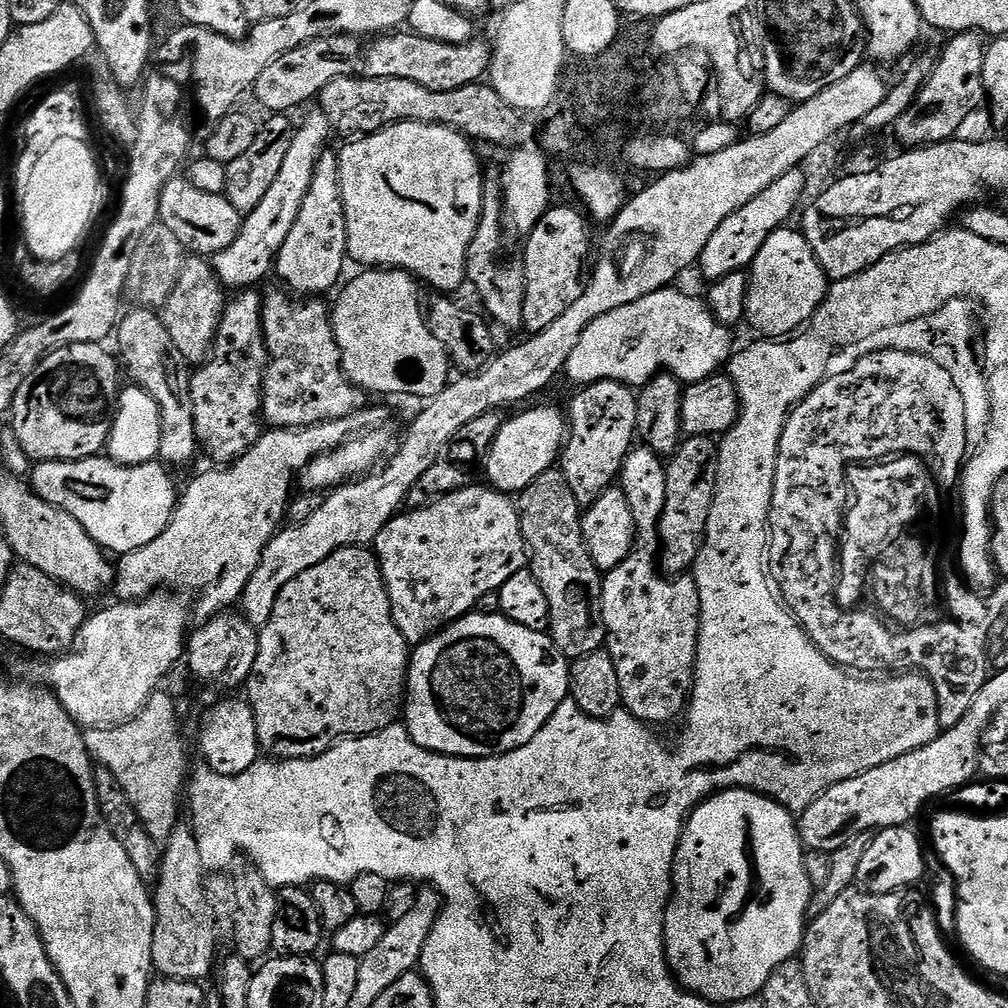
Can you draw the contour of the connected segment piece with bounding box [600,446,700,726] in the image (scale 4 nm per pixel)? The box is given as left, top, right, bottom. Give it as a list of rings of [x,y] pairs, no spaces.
[[[643,446],[633,447],[624,460],[618,487],[626,494],[626,502],[630,502],[630,514],[634,514],[636,544],[626,562],[603,573],[604,585],[600,599],[604,625],[608,627],[606,651],[614,658],[614,670],[618,670],[618,686],[622,686],[620,703],[634,718],[649,726],[661,726],[683,717],[696,677],[696,651],[700,633],[700,599],[695,579],[688,574],[669,578],[658,567],[660,519],[662,506],[666,506],[665,467],[665,461],[656,451]]]

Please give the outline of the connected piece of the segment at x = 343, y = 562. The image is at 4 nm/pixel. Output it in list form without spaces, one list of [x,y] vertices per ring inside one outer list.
[[[364,546],[343,548],[330,554],[330,558],[318,562],[318,566],[310,566],[306,574],[298,574],[294,582],[286,582],[286,586],[282,586],[282,594],[278,594],[278,602],[274,602],[274,614],[270,614],[270,622],[266,622],[264,627],[259,629],[258,635],[260,637],[258,658],[254,658],[254,670],[250,670],[248,675],[246,699],[253,708],[260,751],[265,757],[281,761],[305,760],[307,756],[321,756],[325,750],[345,738],[369,736],[375,732],[381,732],[401,719],[402,709],[406,703],[410,645],[406,642],[406,638],[402,638],[392,617],[386,582],[375,551]]]

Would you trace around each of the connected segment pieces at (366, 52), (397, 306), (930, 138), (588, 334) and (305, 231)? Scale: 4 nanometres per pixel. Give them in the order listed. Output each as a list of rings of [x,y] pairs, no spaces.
[[[397,30],[391,34],[380,34],[363,49],[362,69],[367,78],[406,78],[406,82],[418,82],[426,90],[458,90],[467,84],[483,81],[492,64],[492,44],[474,38],[465,44],[434,42],[430,38],[417,36],[411,30]]]
[[[395,268],[364,270],[361,273],[361,276],[354,277],[348,285],[345,283],[339,289],[341,292],[336,308],[334,304],[330,312],[345,374],[368,394],[381,392],[384,396],[421,396],[421,401],[431,400],[450,383],[450,361],[442,342],[438,342],[438,338],[434,338],[428,329],[422,300],[420,304],[421,285],[409,272]]]
[[[958,32],[955,33],[951,37],[952,40],[949,42],[948,45],[944,48],[944,53],[941,54],[940,60],[939,56],[938,59],[933,63],[932,66],[932,73],[928,75],[928,80],[924,84],[924,88],[918,95],[916,96],[916,101],[912,103],[910,106],[910,110],[906,114],[902,114],[902,118],[898,118],[898,122],[894,126],[894,133],[896,132],[896,136],[898,139],[904,143],[903,147],[905,149],[911,150],[913,148],[922,148],[930,144],[947,144],[949,140],[953,139],[957,135],[956,132],[959,130],[960,127],[963,126],[964,123],[967,122],[968,119],[972,116],[972,111],[975,110],[976,107],[979,106],[980,103],[985,103],[986,100],[986,93],[984,91],[984,53],[986,51],[986,40],[981,33],[978,32]]]
[[[661,286],[657,292],[648,292],[638,302],[618,306],[610,314],[602,314],[578,338],[578,344],[570,350],[570,358],[563,370],[565,377],[576,383],[576,386],[596,384],[600,380],[616,380],[629,386],[643,386],[665,370],[669,376],[677,376],[685,385],[696,384],[708,376],[715,376],[732,359],[733,329],[717,320],[711,308],[703,299],[687,296],[679,292],[676,286]]]
[[[325,150],[322,158],[318,158],[318,166],[314,166],[314,178],[302,202],[302,210],[298,210],[294,227],[276,256],[274,272],[280,275],[281,282],[285,284],[281,285],[289,293],[300,298],[316,298],[324,294],[320,292],[328,292],[341,283],[344,260],[348,259],[346,214],[340,200],[340,158],[335,151]]]

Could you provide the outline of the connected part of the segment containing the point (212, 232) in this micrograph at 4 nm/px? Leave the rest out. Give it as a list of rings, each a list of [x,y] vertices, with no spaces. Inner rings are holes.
[[[180,179],[169,180],[162,190],[159,223],[170,226],[178,242],[182,242],[184,249],[193,257],[210,258],[226,250],[226,246],[230,246],[230,242],[238,238],[242,213],[228,201],[227,195],[206,194],[198,190],[198,186],[194,186],[191,179]]]

